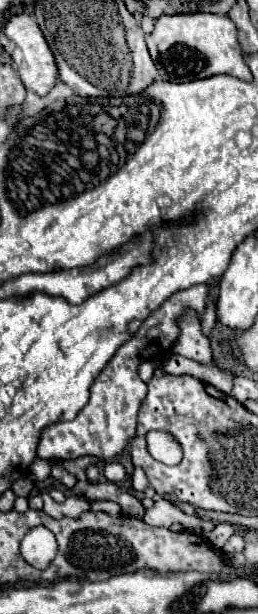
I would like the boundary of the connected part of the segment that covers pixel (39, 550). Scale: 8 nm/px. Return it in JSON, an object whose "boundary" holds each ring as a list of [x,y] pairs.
{"boundary":[[[36,526],[24,536],[20,552],[28,564],[44,570],[54,560],[56,548],[58,548],[58,544],[56,544],[54,534],[44,526]]]}

